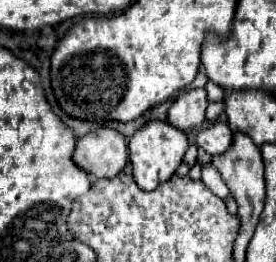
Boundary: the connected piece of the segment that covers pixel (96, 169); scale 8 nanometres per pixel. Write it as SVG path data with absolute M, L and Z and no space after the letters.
M99 127L77 141L73 161L99 179L115 177L127 163L127 137L111 127Z

